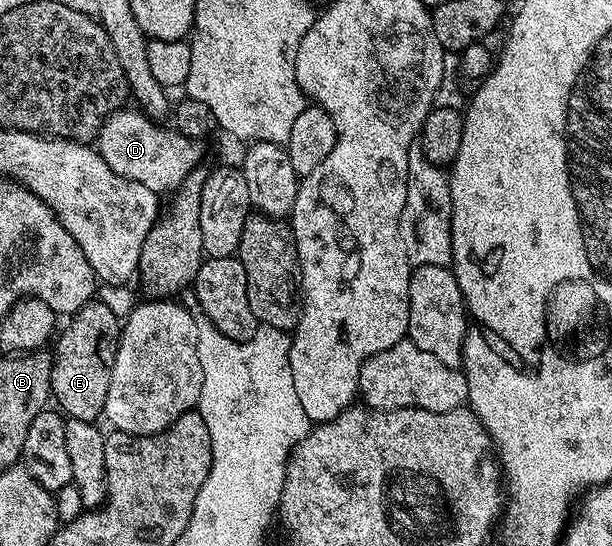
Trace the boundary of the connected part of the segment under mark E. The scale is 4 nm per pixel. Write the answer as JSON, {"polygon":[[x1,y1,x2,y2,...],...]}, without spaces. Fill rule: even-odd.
{"polygon":[[92,298,81,311,74,313,68,320,71,321,64,328,62,325,53,344,51,395,54,403,59,403,58,407,70,419,95,422,103,416,105,394,109,394,111,370,108,361,103,361,103,356,113,358,117,354,121,320,99,298]]}

